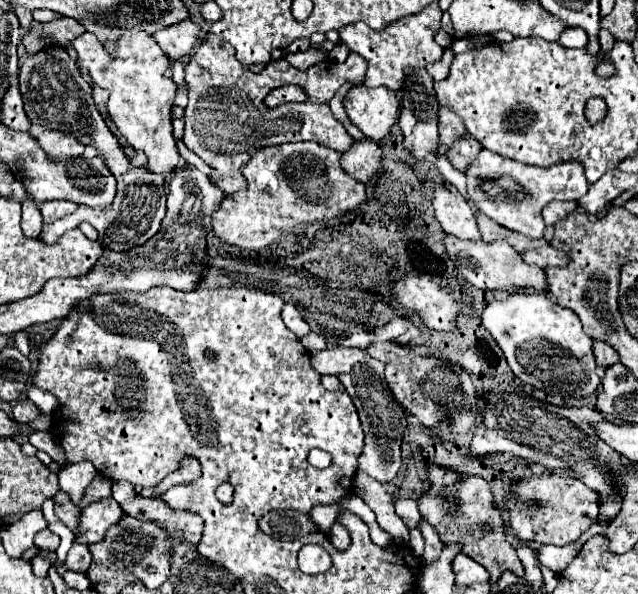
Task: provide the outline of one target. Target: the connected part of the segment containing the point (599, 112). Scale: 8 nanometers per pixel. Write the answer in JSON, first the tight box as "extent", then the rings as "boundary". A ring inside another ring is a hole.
{"extent":[585,100,605,124],"boundary":[[[589,100],[585,108],[585,116],[591,124],[599,122],[605,116],[605,102],[603,100]]]}

